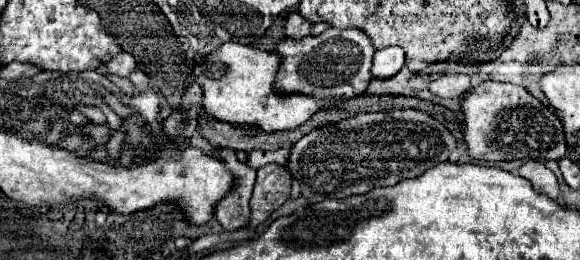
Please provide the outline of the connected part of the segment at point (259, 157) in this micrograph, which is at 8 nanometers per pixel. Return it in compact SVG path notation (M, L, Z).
M278 149L278 151L250 151L248 153L248 161L250 161L250 167L252 169L258 169L266 163L280 163L284 165L286 163L286 151L288 149Z

